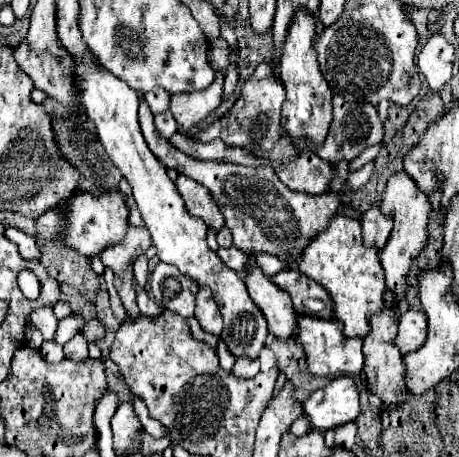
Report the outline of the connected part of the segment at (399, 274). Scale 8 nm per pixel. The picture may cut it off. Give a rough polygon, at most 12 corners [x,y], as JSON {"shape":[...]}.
{"shape":[[406,172],[388,178],[380,208],[394,228],[380,250],[386,286],[404,276],[428,238],[430,198]]}

